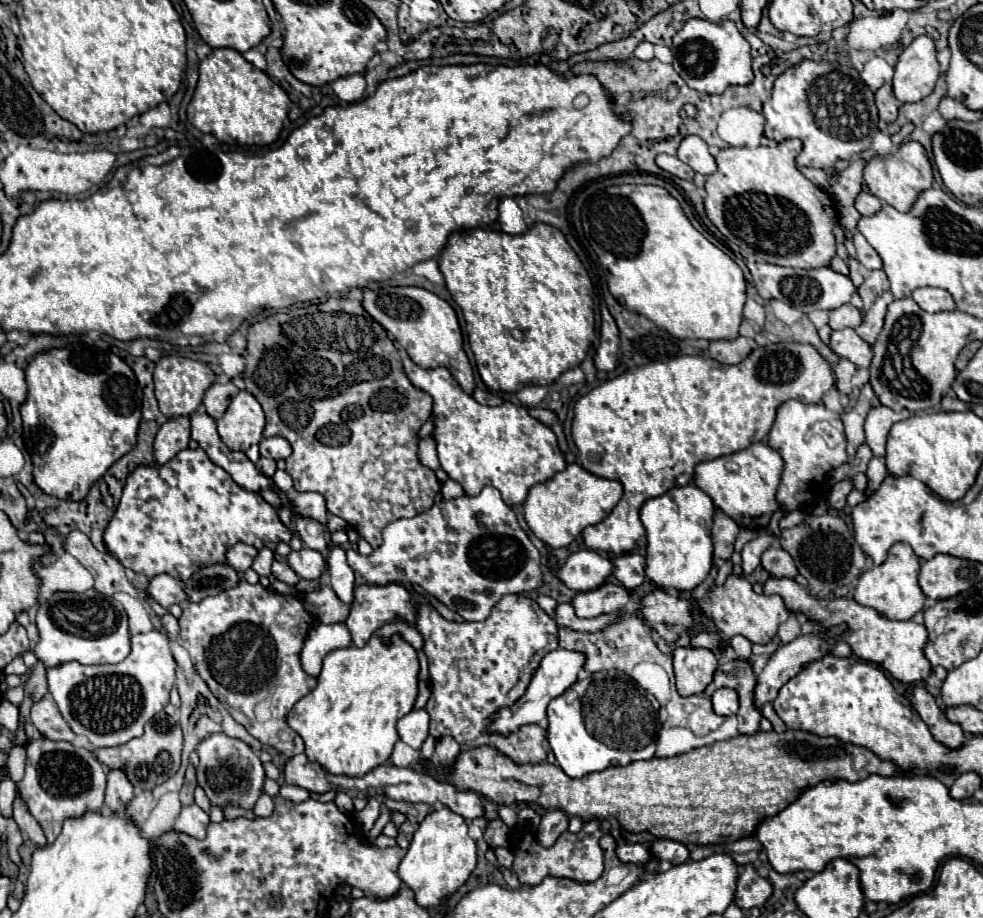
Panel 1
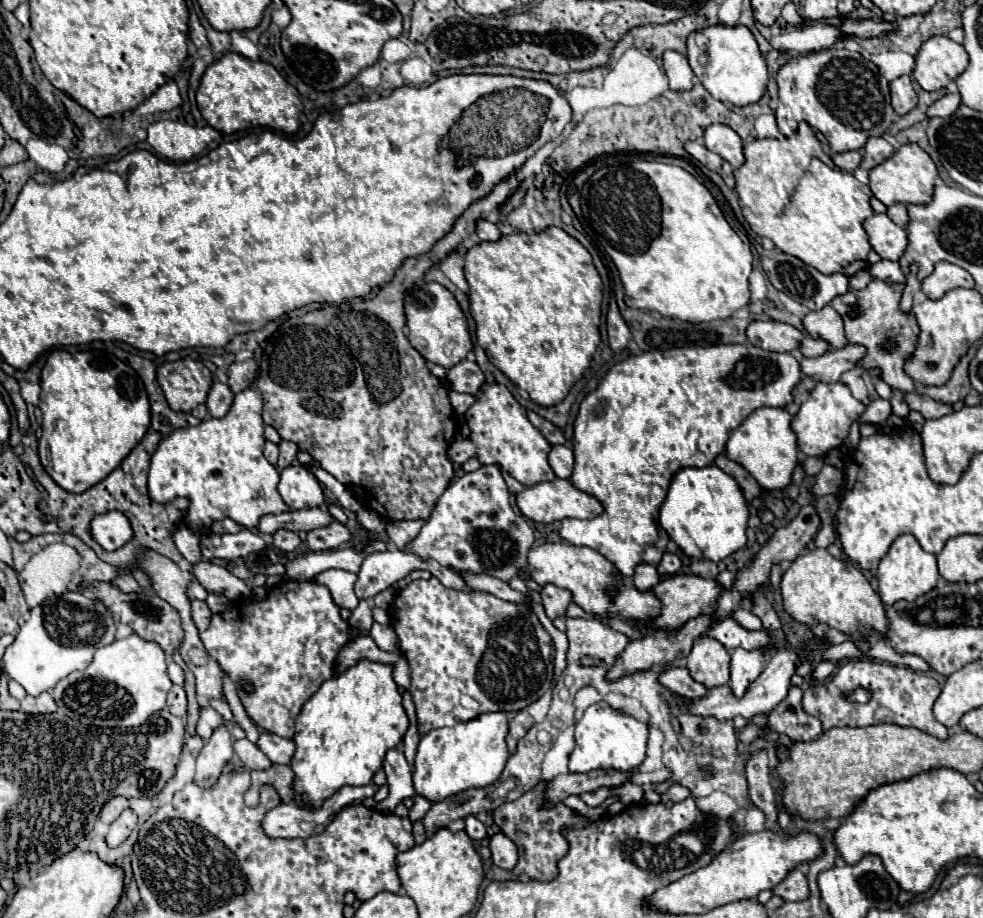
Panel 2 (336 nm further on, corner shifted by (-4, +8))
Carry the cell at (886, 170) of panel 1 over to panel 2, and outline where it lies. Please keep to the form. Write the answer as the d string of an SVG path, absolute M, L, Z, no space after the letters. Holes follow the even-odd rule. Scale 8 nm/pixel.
M904 144L888 160L870 170L870 190L886 206L894 202L902 204L926 204L932 200L934 180L938 178L936 164L918 144Z

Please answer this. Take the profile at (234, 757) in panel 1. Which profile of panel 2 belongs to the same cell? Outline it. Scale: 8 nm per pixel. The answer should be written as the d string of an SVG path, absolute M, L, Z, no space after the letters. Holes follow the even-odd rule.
M206 706L206 708L202 708L202 712L200 712L200 720L198 720L198 726L196 726L196 734L198 734L204 742L208 742L210 736L212 736L212 732L218 730L220 726L224 726L224 724L226 724L224 718L222 718L214 708Z

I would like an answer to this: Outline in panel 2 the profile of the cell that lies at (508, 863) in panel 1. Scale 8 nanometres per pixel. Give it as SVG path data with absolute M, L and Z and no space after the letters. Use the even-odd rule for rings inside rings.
M466 816L466 834L472 838L472 840L482 840L488 836L488 830L486 826L476 818L476 816Z

